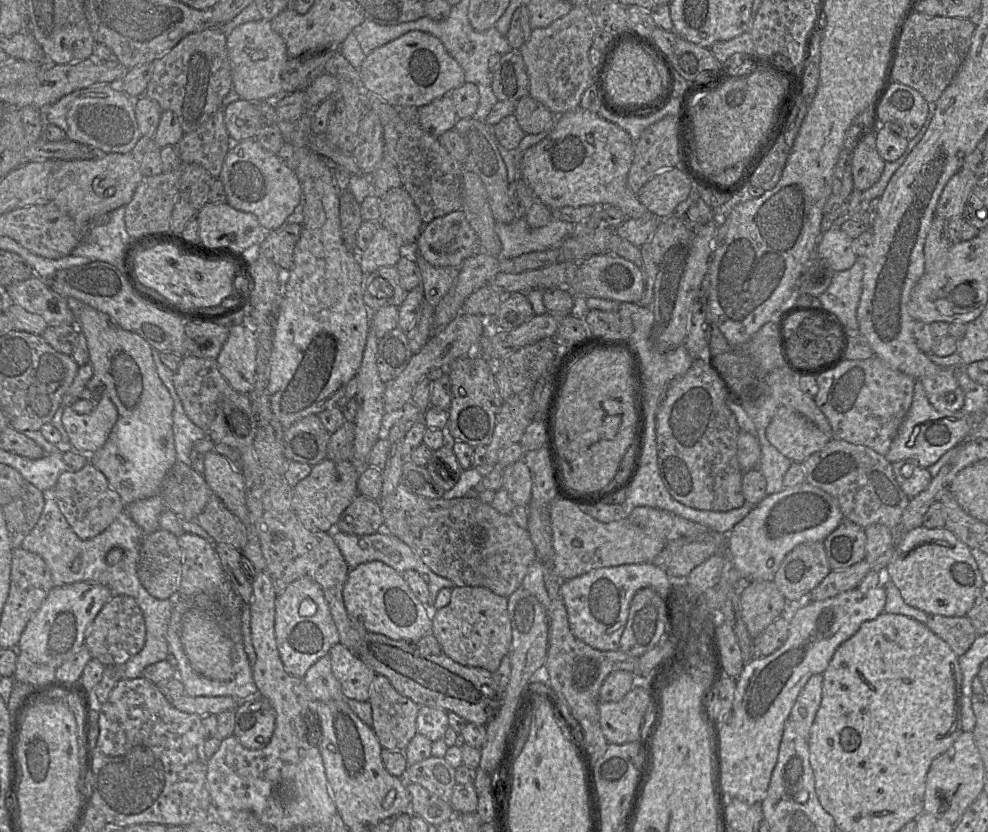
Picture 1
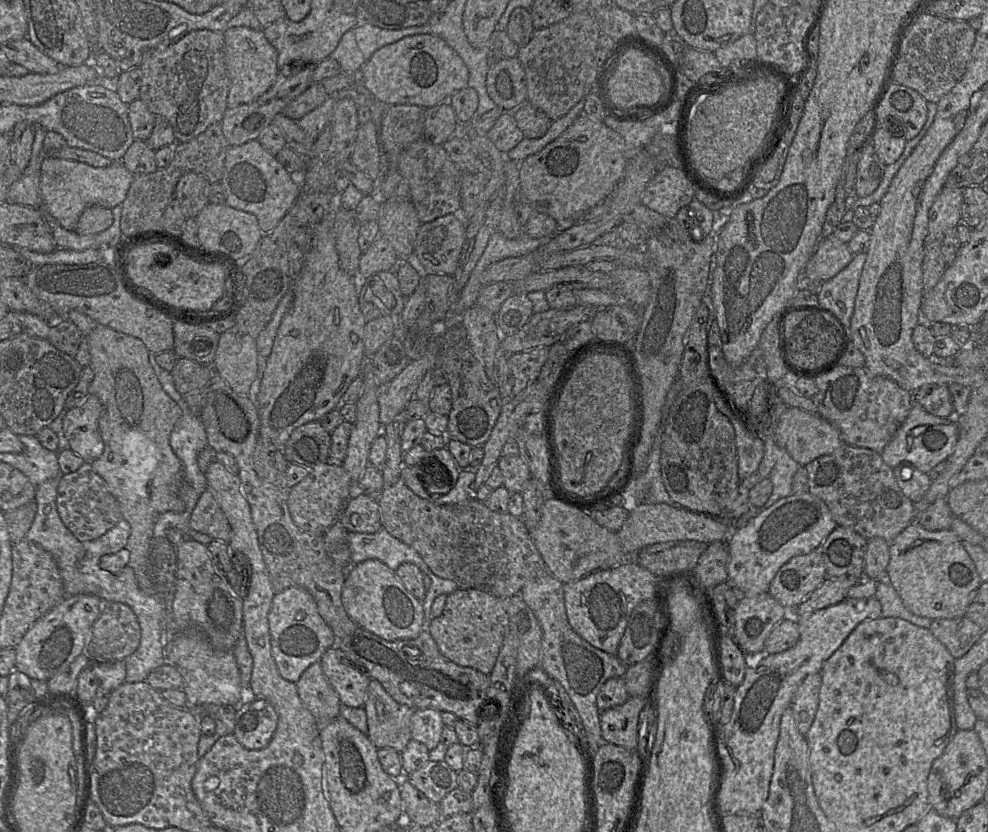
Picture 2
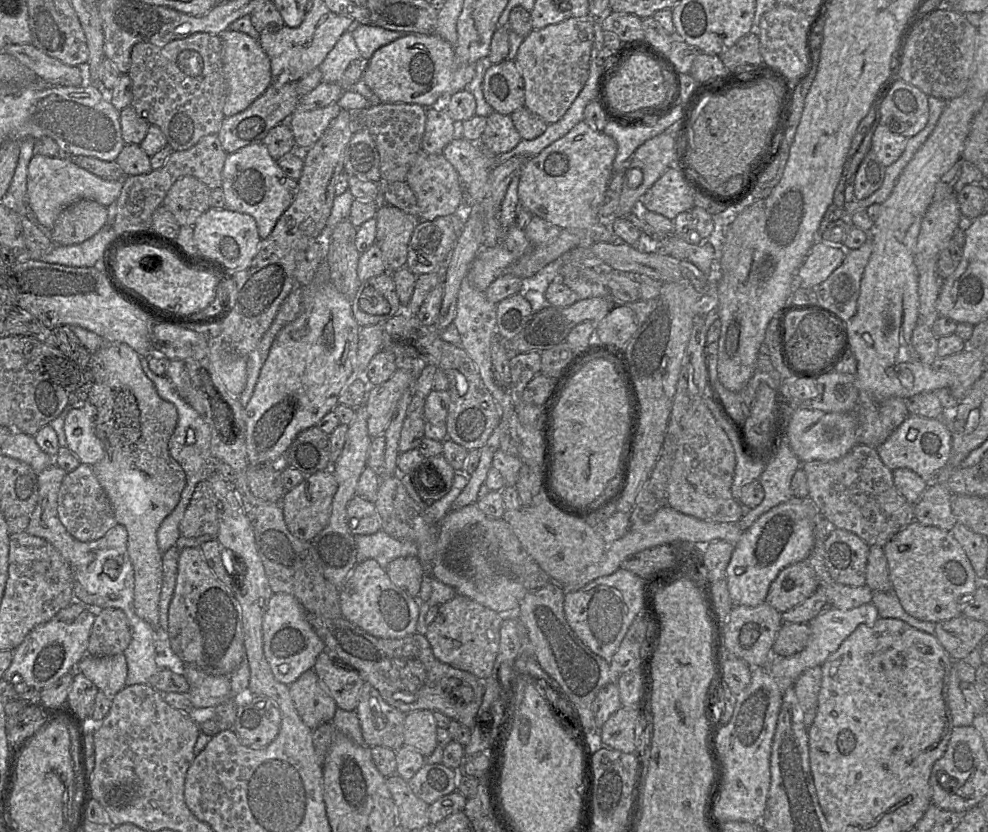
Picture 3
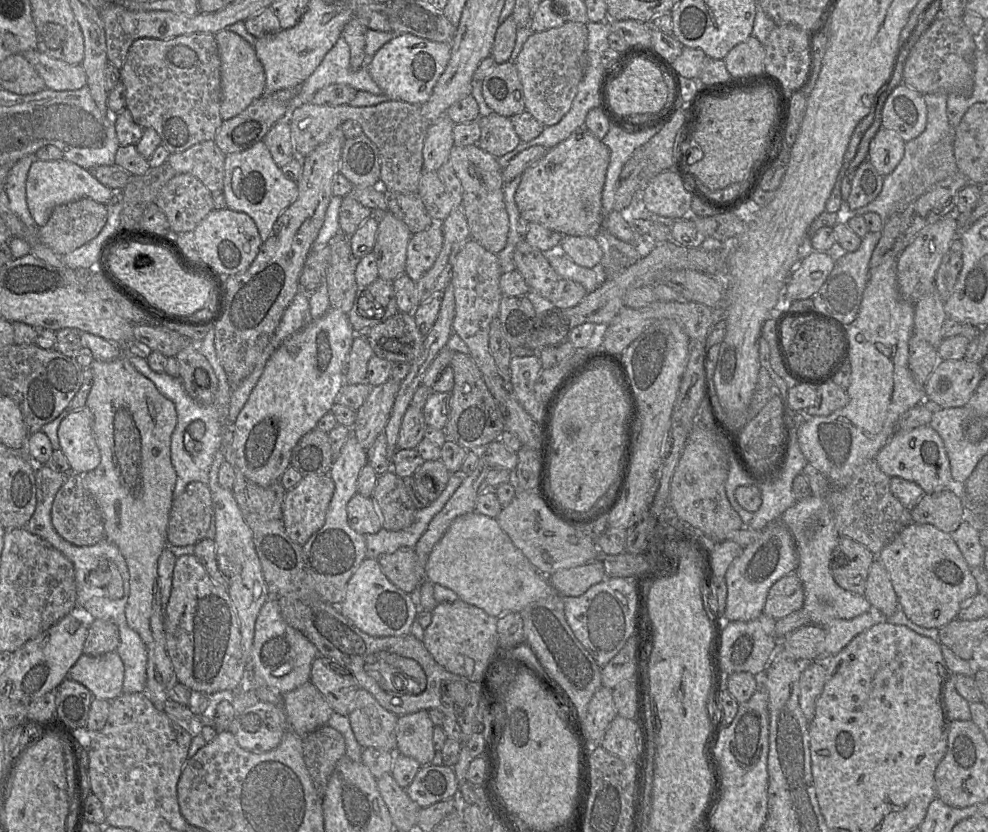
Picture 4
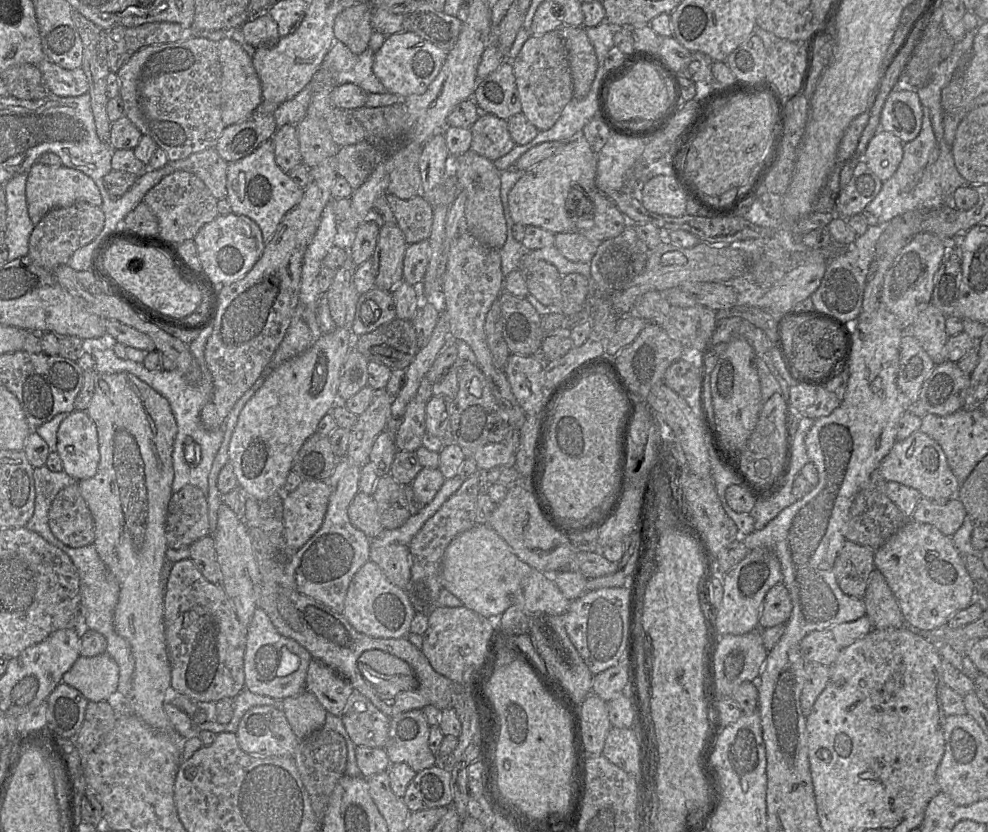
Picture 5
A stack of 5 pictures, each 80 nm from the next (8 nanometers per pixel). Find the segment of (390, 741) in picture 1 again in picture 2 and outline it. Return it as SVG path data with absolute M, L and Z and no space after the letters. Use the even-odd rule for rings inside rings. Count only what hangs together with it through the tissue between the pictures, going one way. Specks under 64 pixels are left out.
M371 679L363 705L367 715L367 736L377 749L393 748L401 753L411 738L410 719L416 709L396 702L377 680Z

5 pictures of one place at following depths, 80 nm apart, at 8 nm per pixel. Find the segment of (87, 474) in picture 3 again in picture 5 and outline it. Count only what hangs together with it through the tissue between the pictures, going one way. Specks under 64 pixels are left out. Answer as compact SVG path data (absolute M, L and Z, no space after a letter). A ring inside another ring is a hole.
M78 481L57 493L49 510L49 527L53 535L69 547L80 548L93 544L95 537L94 520L80 493Z

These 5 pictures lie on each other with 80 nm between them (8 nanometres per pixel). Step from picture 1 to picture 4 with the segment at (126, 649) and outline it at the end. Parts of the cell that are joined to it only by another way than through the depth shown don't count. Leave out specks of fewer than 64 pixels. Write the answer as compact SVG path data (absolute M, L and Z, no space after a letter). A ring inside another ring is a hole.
M96 619L88 628L83 654L99 656L115 652L118 645L118 626L111 620Z

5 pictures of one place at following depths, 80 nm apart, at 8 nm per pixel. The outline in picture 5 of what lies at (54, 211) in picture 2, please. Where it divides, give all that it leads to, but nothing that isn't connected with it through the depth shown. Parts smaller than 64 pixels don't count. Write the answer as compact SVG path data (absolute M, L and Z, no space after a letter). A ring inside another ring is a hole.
M36 162L28 172L26 181L26 201L29 217L36 225L43 216L56 207L66 207L77 201L84 201L101 207L102 197L92 178L79 170L61 166L49 166Z

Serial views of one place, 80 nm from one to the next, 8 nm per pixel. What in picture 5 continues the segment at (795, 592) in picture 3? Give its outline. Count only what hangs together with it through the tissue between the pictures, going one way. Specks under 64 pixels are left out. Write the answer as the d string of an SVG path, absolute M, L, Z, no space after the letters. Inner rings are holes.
M783 583L773 586L765 595L760 610L759 628L786 624L792 612L789 592Z

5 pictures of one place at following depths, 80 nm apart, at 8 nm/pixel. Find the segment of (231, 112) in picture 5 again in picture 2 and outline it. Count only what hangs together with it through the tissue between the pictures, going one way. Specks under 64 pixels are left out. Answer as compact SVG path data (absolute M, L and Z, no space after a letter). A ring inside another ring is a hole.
M238 26L227 28L223 37L225 64L229 76L227 107L252 103L276 82L279 72L277 51L266 39L263 30Z

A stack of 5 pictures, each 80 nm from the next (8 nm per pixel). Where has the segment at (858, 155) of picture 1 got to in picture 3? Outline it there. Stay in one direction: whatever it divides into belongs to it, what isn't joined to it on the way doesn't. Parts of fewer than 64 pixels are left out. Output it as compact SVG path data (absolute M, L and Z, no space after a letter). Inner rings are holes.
M872 149L860 163L854 179L854 197L863 200L877 191L884 180L885 169Z

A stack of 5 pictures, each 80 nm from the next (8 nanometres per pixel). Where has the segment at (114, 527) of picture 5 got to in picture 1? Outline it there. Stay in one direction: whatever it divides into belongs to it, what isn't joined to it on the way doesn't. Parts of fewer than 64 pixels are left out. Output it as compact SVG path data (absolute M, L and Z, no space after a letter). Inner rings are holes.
M83 304L79 313L77 327L86 337L90 364L93 367L93 376L86 388L105 394L118 411L117 422L104 446L93 455L88 455L90 463L105 475L110 487L119 494L125 506L137 500L156 496L168 471L177 462L177 456L172 420L174 404L158 375L152 357L152 347L138 334L122 329L107 314L87 304Z

